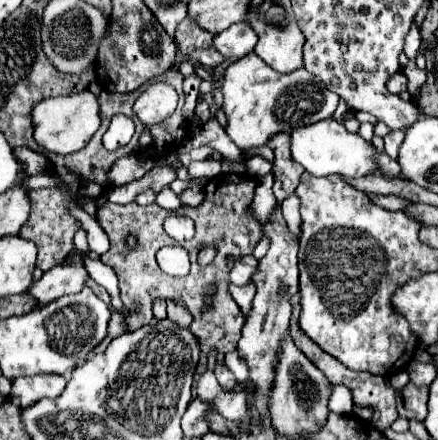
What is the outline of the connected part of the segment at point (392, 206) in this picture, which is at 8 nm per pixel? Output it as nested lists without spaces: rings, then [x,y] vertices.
[[[366,194],[372,202],[391,211],[400,211],[408,205],[408,201],[394,195]]]

